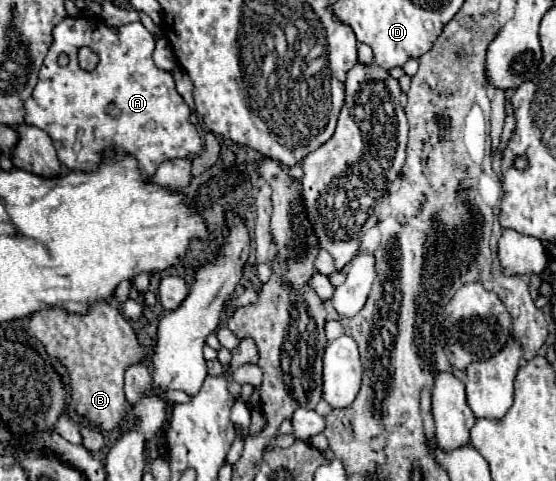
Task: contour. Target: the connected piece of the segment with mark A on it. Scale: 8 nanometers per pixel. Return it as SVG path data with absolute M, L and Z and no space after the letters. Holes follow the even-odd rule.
M78 16L78 18L64 18L64 20L54 28L52 34L54 34L54 42L50 44L50 50L48 50L48 54L46 54L46 58L44 58L44 64L42 64L40 72L38 72L38 84L36 84L32 96L26 100L24 106L26 106L26 122L32 124L32 126L38 126L40 130L44 130L44 132L52 138L54 148L56 148L56 152L58 152L58 160L60 160L68 170L80 170L80 168L84 168L84 172L88 172L88 168L96 168L96 160L100 160L100 148L108 148L108 144L112 144L112 148L120 148L120 152L128 152L128 154L136 156L136 158L140 160L140 170L142 170L144 176L148 176L148 178L154 176L158 164L164 162L164 160L190 158L190 156L196 156L196 154L202 152L200 134L198 134L196 126L190 124L190 120L188 120L190 108L186 106L186 102L182 100L182 96L176 92L172 74L156 68L156 64L154 64L154 60L152 60L154 36L142 26L142 22L132 22L132 24L126 24L126 26L108 26L108 24L104 24L104 22L100 20L100 16ZM80 46L88 46L88 48L92 48L92 50L98 54L100 64L96 66L96 70L86 72L86 70L82 70L82 68L78 66L76 54L78 54L78 48L80 48ZM60 54L68 54L70 62L68 62L66 66L58 66L56 58L58 58Z

